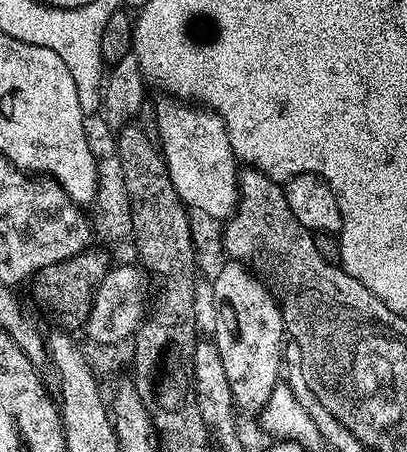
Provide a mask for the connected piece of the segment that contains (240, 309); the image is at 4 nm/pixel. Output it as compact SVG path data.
M236 261L226 264L213 283L213 299L218 303L215 342L219 357L223 357L223 369L227 369L234 404L240 410L242 407L245 411L259 413L279 382L277 370L283 367L283 340L287 335L285 322L280 302L273 300L272 293L248 266Z

